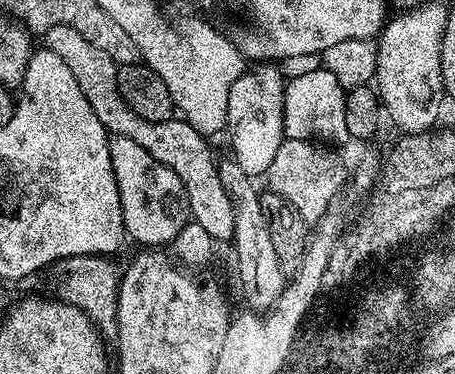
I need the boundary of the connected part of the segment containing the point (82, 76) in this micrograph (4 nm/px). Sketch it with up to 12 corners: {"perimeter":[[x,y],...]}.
{"perimeter":[[70,25],[43,32],[109,136],[174,169],[195,226],[231,240],[235,205],[209,140],[183,118],[146,121],[114,62]]}

